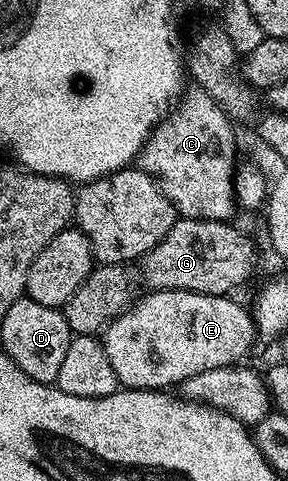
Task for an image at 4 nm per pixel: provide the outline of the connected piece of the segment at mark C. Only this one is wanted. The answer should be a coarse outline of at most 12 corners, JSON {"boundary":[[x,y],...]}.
{"boundary":[[186,89],[139,166],[180,217],[239,210],[234,123]]}

